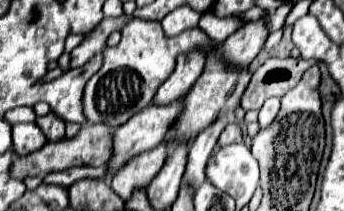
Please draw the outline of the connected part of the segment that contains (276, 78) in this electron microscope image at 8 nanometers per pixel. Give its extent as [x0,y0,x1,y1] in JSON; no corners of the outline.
[240,58,321,110]

